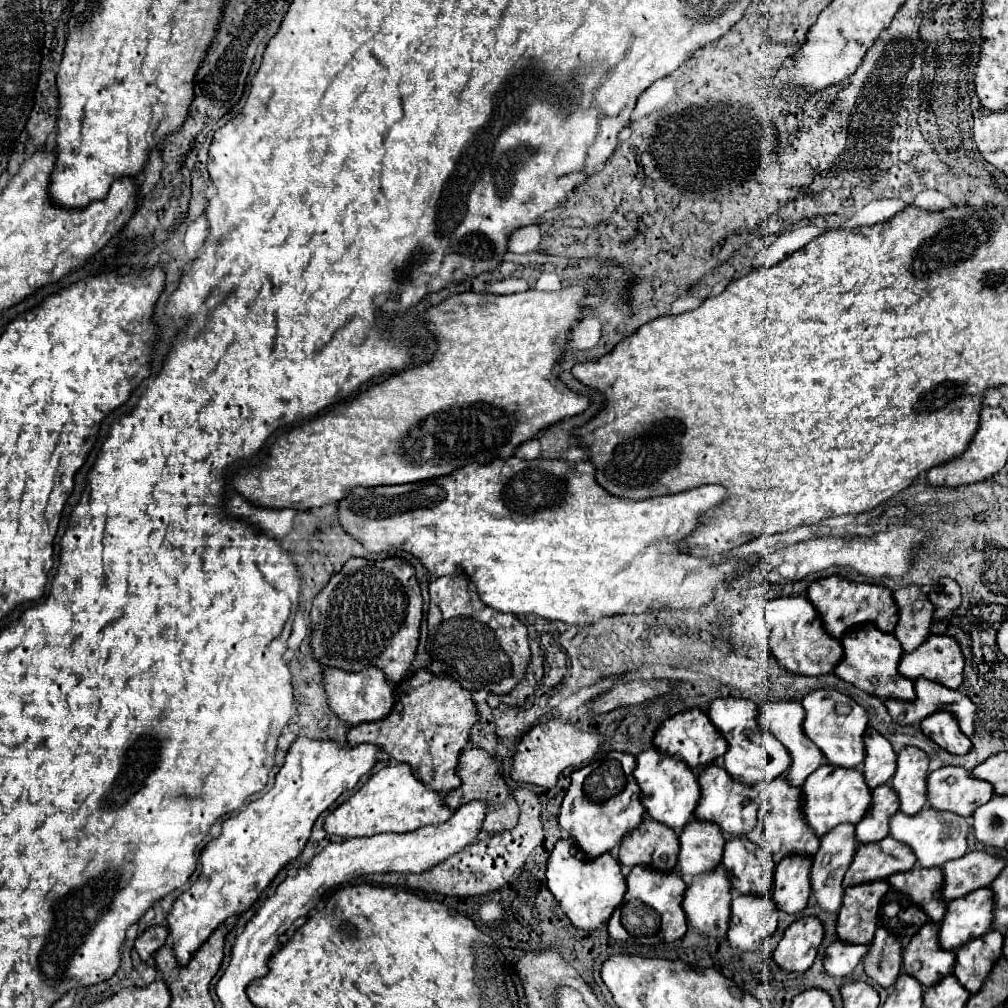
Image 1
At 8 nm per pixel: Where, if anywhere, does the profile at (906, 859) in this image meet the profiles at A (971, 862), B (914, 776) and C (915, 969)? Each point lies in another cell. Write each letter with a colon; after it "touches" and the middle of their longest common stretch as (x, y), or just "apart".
A: apart
B: apart
C: apart

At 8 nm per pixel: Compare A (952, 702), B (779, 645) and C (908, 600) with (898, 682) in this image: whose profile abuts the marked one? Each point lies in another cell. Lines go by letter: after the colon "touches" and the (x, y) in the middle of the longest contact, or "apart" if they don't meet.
A: touches (904, 700)
B: touches (842, 656)
C: touches (898, 641)

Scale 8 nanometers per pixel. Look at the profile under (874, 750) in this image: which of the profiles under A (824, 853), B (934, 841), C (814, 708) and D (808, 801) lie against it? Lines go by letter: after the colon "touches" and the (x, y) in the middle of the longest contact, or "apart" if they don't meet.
A: apart
B: apart
C: touches (864, 746)
D: touches (865, 780)

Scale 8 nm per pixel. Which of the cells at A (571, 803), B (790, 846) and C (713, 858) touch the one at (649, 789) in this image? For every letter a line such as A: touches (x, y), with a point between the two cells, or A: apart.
A: touches (638, 785)
B: apart
C: touches (685, 827)

